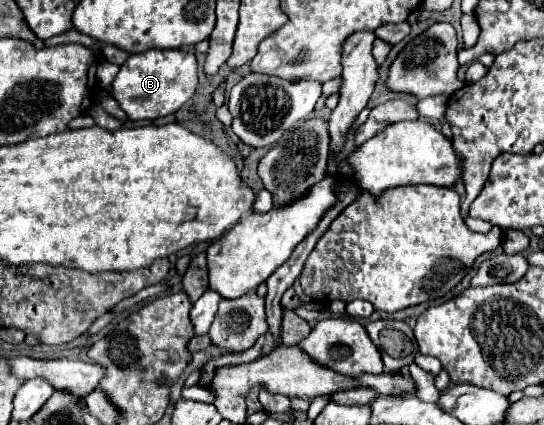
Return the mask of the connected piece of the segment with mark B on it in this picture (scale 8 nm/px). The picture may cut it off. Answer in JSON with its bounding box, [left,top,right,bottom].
[111,50,197,120]

